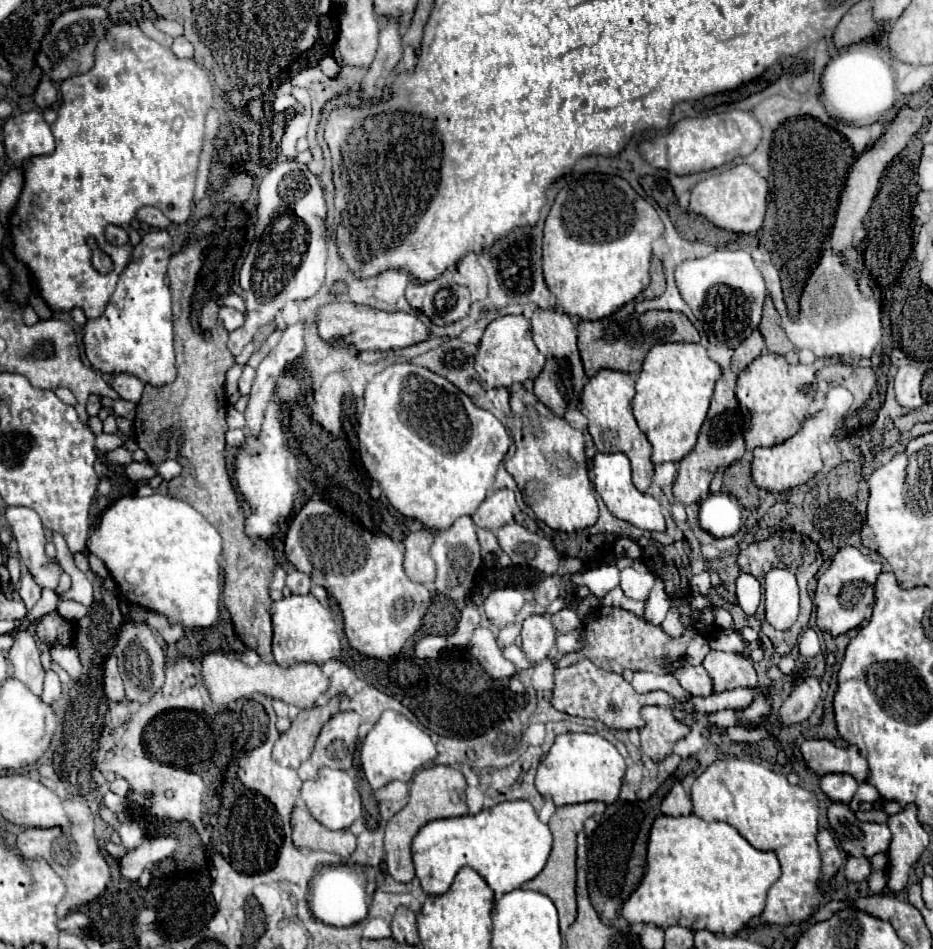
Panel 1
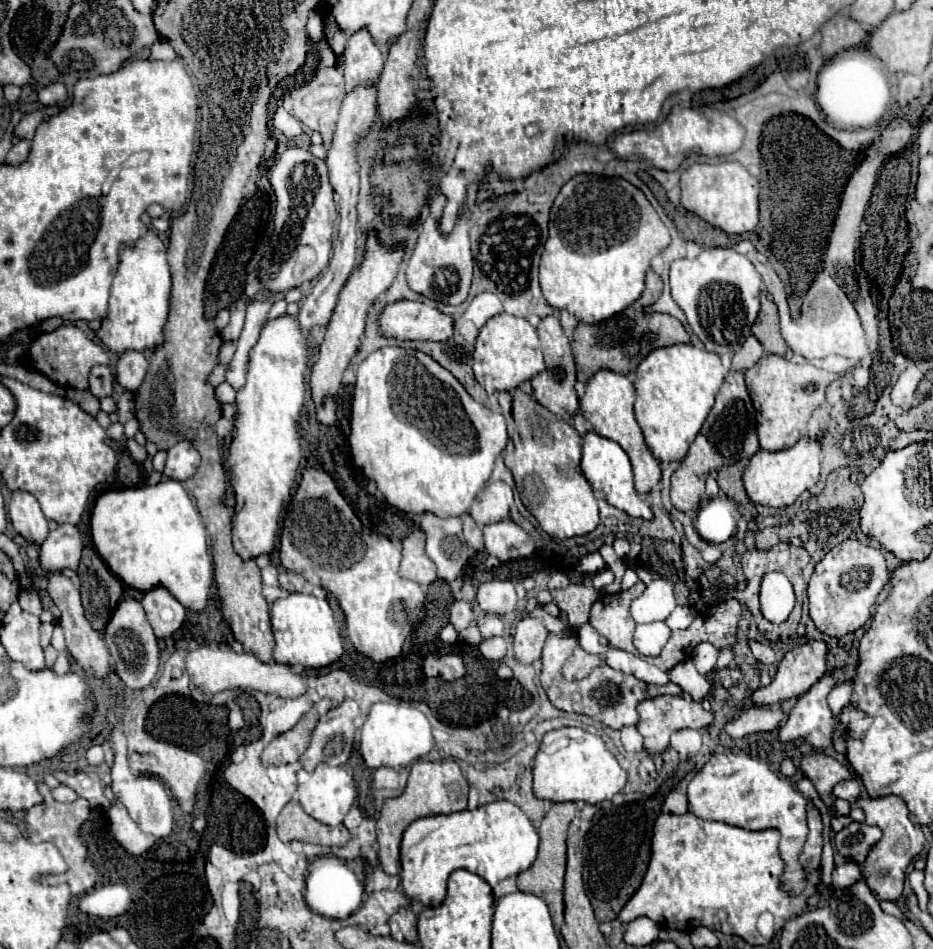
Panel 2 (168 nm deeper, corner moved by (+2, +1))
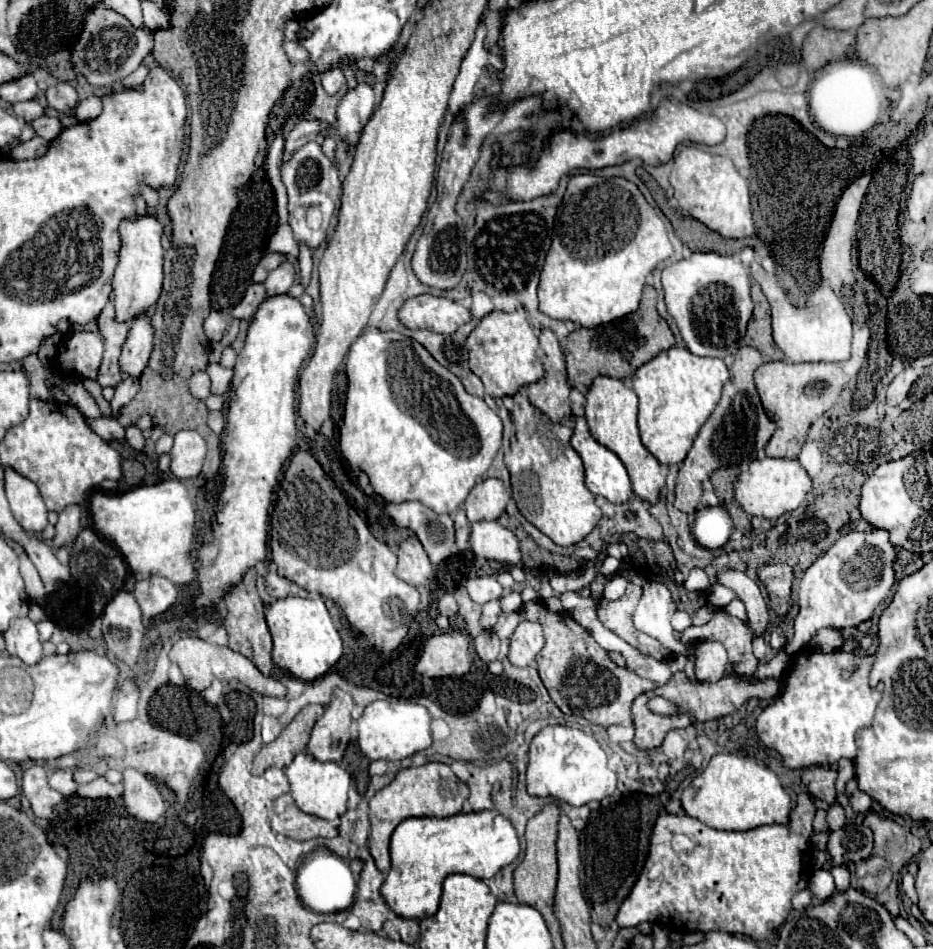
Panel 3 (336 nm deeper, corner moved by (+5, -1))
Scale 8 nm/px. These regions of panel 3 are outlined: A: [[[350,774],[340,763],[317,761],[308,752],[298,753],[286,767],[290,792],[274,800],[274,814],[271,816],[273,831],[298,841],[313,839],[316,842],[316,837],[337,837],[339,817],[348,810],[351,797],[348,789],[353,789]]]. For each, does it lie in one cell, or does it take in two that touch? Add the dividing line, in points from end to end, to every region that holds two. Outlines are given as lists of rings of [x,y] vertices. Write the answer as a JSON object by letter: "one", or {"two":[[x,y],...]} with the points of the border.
{"A":{"two":[[290,792],[293,801],[305,812],[337,823]]}}

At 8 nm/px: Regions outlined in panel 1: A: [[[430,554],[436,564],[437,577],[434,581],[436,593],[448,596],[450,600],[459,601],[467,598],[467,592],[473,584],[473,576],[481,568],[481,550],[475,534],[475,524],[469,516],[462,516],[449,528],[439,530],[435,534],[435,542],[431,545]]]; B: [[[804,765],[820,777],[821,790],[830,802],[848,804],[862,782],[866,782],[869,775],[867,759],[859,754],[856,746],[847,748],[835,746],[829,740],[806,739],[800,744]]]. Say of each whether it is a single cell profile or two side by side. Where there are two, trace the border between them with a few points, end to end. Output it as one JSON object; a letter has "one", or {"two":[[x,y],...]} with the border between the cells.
{"A":"one","B":{"two":[[820,777],[826,773],[849,773],[860,782]]}}

